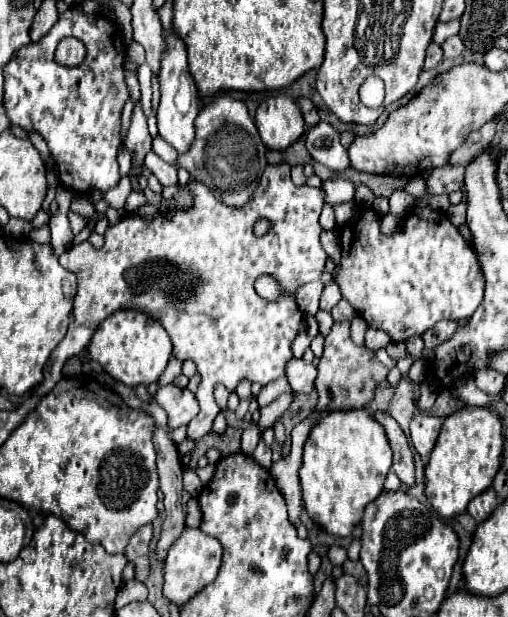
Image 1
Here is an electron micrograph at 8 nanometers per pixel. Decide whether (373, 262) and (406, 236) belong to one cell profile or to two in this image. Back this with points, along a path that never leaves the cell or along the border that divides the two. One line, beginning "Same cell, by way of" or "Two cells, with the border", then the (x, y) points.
Same cell, by way of (394, 256)

